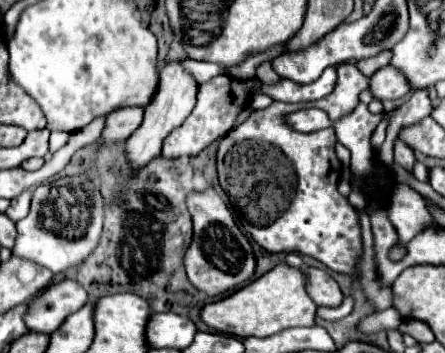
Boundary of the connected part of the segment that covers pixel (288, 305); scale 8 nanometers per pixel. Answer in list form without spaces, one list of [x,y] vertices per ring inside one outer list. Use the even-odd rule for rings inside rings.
[[[278,263],[266,275],[254,283],[242,287],[234,295],[210,303],[200,313],[202,321],[218,333],[246,337],[270,337],[288,327],[310,327],[316,317],[316,303],[306,291],[306,275],[302,269],[294,269],[288,263]]]

